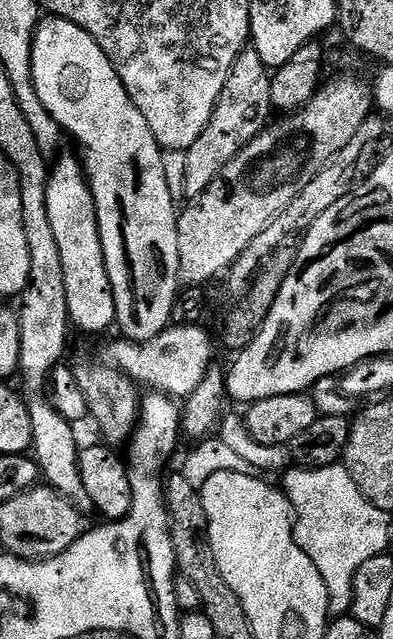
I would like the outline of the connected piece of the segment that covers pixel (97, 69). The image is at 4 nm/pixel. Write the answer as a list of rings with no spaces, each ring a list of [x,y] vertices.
[[[53,16],[39,21],[37,30],[34,33],[34,47],[32,48],[31,68],[32,80],[37,96],[40,98],[40,104],[51,114],[52,120],[59,125],[59,128],[67,135],[70,134],[78,141],[78,146],[82,149],[80,153],[80,161],[82,169],[86,172],[86,180],[90,183],[90,191],[94,197],[96,204],[96,212],[98,213],[98,231],[100,232],[100,240],[104,248],[104,264],[108,268],[108,280],[114,289],[114,299],[116,300],[116,319],[117,329],[122,329],[127,339],[131,342],[151,342],[156,336],[160,336],[160,332],[164,332],[166,327],[171,325],[170,317],[172,316],[172,308],[175,300],[178,299],[180,283],[178,280],[178,269],[180,268],[180,256],[178,255],[178,216],[179,207],[174,207],[174,194],[170,191],[170,182],[166,179],[166,162],[164,151],[159,146],[156,136],[152,136],[152,128],[148,128],[148,120],[144,120],[144,116],[140,116],[140,108],[136,108],[136,104],[132,104],[132,100],[128,96],[128,92],[124,88],[124,84],[120,80],[120,76],[116,72],[116,68],[110,63],[110,58],[102,51],[100,44],[96,44],[96,40],[92,40],[92,36],[88,36],[88,32],[84,32],[84,28],[80,28],[75,22],[70,22],[67,18],[56,18]]]

